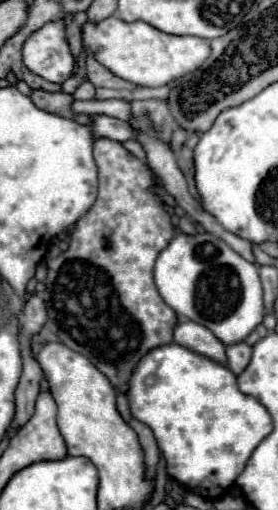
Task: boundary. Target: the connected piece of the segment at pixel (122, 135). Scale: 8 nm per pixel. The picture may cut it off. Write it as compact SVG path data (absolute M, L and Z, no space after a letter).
M91 116L91 134L93 138L109 138L117 142L125 142L133 138L133 128L129 122L109 118L109 116Z

